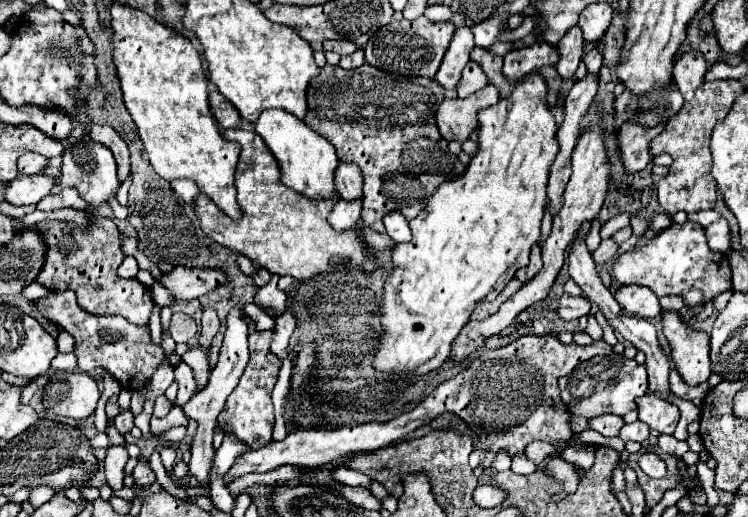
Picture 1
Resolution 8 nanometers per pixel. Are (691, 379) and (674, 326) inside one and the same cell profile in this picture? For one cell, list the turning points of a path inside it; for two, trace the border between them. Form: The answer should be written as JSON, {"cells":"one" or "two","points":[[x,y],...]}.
{"cells":"one","points":[[680,350]]}

